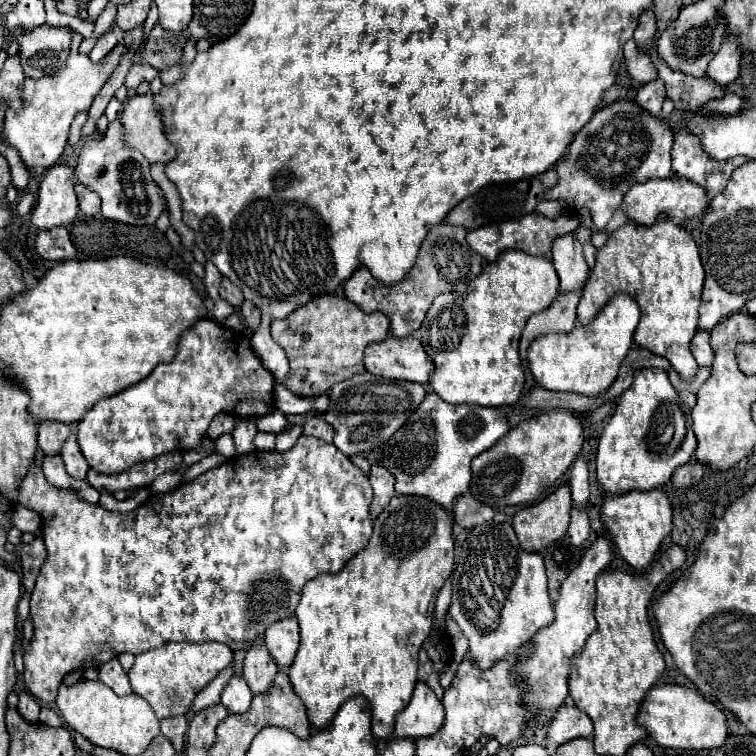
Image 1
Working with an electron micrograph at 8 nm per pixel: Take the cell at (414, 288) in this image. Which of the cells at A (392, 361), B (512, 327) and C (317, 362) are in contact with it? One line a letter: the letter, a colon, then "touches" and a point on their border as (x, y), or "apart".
A: touches (401, 337)
B: touches (448, 292)
C: touches (370, 312)

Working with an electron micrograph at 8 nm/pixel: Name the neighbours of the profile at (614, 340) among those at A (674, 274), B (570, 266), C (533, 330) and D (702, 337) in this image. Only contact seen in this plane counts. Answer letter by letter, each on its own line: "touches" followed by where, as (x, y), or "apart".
A: touches (608, 302)
B: apart
C: touches (539, 337)
D: apart

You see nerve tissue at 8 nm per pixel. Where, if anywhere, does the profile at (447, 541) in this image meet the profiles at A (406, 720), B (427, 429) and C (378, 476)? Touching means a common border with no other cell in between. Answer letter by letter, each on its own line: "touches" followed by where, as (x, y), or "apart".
A: touches (403, 709)
B: touches (426, 499)
C: touches (385, 507)

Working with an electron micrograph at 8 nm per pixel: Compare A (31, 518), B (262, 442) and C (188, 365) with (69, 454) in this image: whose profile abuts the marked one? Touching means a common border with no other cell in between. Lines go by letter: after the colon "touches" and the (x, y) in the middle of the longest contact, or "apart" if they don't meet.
A: apart
B: apart
C: touches (79, 447)

